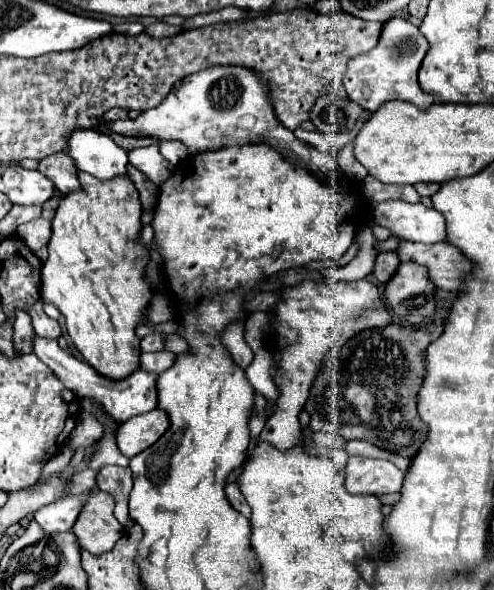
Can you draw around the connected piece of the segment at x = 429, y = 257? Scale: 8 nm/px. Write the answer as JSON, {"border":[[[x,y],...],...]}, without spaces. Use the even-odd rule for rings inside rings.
{"border":[[[404,240],[400,242],[396,252],[402,262],[416,262],[424,266],[430,274],[432,284],[450,292],[458,292],[462,274],[472,268],[470,260],[460,256],[460,252],[446,242],[428,246],[428,244]]]}

